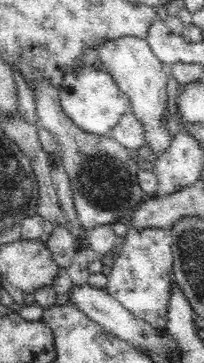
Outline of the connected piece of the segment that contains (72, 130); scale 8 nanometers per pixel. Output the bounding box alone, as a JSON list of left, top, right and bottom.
[33,81,147,231]

